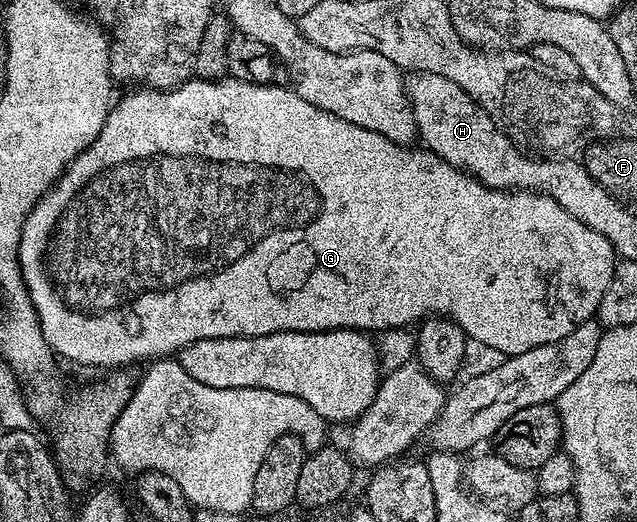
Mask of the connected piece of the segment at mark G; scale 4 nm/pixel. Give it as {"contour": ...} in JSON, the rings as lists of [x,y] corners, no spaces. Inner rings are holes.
{"contour":[[[194,77],[194,78],[191,78],[191,79],[189,79],[189,80],[188,80],[188,81],[186,81],[186,83],[180,83],[180,85],[179,85],[179,86],[177,86],[177,87],[175,87],[175,88],[172,88],[172,89],[170,89],[170,90],[167,90],[167,91],[158,91],[158,90],[156,90],[156,89],[133,89],[133,90],[130,90],[130,91],[133,91],[133,92],[131,92],[131,93],[130,93],[130,95],[125,95],[125,96],[123,96],[123,97],[122,97],[122,99],[121,99],[121,96],[120,96],[120,98],[118,98],[118,99],[117,99],[117,100],[116,100],[116,102],[114,102],[114,103],[113,103],[113,104],[112,104],[112,106],[110,106],[110,109],[109,109],[109,116],[108,116],[108,117],[107,117],[107,121],[106,121],[106,122],[105,122],[105,124],[104,124],[104,125],[103,125],[103,129],[102,129],[102,130],[101,130],[101,132],[100,132],[100,133],[99,133],[99,137],[95,137],[95,141],[91,141],[91,145],[90,145],[90,146],[89,146],[89,148],[87,148],[87,149],[86,149],[86,150],[85,150],[85,151],[84,151],[84,152],[83,152],[83,153],[79,153],[79,154],[78,154],[78,155],[77,155],[77,156],[75,156],[75,157],[74,157],[74,158],[73,158],[73,159],[72,159],[72,160],[71,160],[71,162],[70,162],[70,163],[69,163],[69,165],[68,165],[68,167],[66,167],[66,169],[65,169],[65,172],[64,172],[64,173],[62,173],[62,174],[61,174],[61,175],[60,175],[60,177],[58,177],[58,179],[57,179],[57,182],[56,182],[56,183],[54,183],[54,184],[53,184],[53,187],[52,187],[52,188],[51,188],[51,189],[50,189],[50,190],[49,190],[49,192],[47,192],[47,193],[46,193],[46,194],[45,194],[45,196],[44,196],[44,197],[43,197],[43,198],[42,198],[42,199],[40,199],[40,200],[39,200],[39,202],[38,202],[38,203],[37,203],[37,204],[35,204],[35,205],[34,205],[34,207],[33,207],[33,208],[32,208],[32,209],[31,209],[31,213],[27,213],[27,217],[26,217],[26,218],[25,218],[25,220],[24,220],[24,221],[23,221],[23,229],[22,229],[22,230],[21,230],[21,240],[20,240],[20,241],[19,241],[19,249],[18,249],[18,250],[17,250],[17,260],[18,260],[18,261],[19,261],[19,265],[20,265],[20,266],[21,266],[21,276],[22,276],[22,277],[23,277],[23,281],[24,281],[24,282],[25,282],[25,288],[26,288],[26,289],[27,289],[27,293],[28,293],[28,294],[29,294],[29,296],[30,296],[30,297],[31,297],[31,305],[32,305],[32,306],[33,306],[33,308],[34,308],[34,309],[35,309],[35,313],[36,313],[36,314],[37,314],[37,319],[38,319],[38,320],[39,320],[39,321],[40,321],[40,322],[41,322],[41,328],[42,328],[42,329],[43,329],[43,337],[44,337],[44,338],[45,338],[45,340],[46,340],[46,341],[47,341],[47,345],[48,345],[48,346],[49,346],[49,348],[51,348],[51,350],[52,350],[52,351],[53,351],[53,353],[54,353],[54,355],[56,355],[56,356],[58,356],[58,357],[60,357],[60,358],[61,358],[61,359],[62,359],[62,360],[65,360],[65,359],[70,359],[70,361],[71,361],[71,362],[73,362],[73,363],[82,363],[82,365],[83,365],[83,366],[85,366],[85,367],[109,367],[109,368],[105,368],[105,369],[125,369],[125,368],[128,368],[128,367],[129,367],[129,366],[130,366],[130,365],[129,365],[129,364],[128,364],[128,363],[137,363],[137,362],[139,362],[139,361],[140,361],[140,359],[145,359],[145,360],[144,360],[144,361],[156,361],[156,360],[158,360],[158,359],[160,359],[160,358],[162,358],[162,357],[169,357],[169,356],[172,356],[172,355],[173,355],[173,354],[174,354],[174,353],[177,353],[177,352],[180,352],[180,350],[181,350],[181,348],[182,348],[182,347],[189,347],[189,346],[191,346],[191,345],[192,345],[192,343],[194,343],[194,342],[195,342],[195,341],[199,341],[199,340],[200,340],[200,339],[214,339],[214,338],[215,338],[215,337],[239,337],[239,336],[240,336],[240,335],[245,335],[245,336],[247,336],[247,338],[248,338],[248,339],[250,339],[250,338],[251,338],[251,337],[263,337],[263,336],[264,336],[264,335],[266,335],[266,334],[267,334],[267,333],[279,333],[279,332],[280,332],[280,331],[337,331],[337,330],[339,330],[339,329],[340,329],[340,328],[341,328],[341,327],[348,327],[348,328],[349,328],[349,330],[350,330],[350,331],[364,331],[364,332],[366,332],[366,333],[374,333],[374,332],[373,332],[373,331],[377,331],[377,332],[376,332],[376,333],[384,333],[384,332],[386,332],[386,331],[392,331],[392,330],[394,330],[394,329],[405,329],[405,328],[408,328],[408,327],[409,327],[409,326],[410,326],[410,325],[413,325],[413,324],[416,324],[416,323],[417,323],[417,322],[418,322],[418,321],[421,321],[421,320],[424,320],[424,319],[425,319],[425,318],[426,318],[426,317],[433,317],[433,316],[437,316],[437,317],[448,317],[448,318],[450,318],[450,319],[454,319],[454,321],[456,321],[456,322],[457,322],[457,324],[458,324],[458,325],[460,325],[460,326],[461,326],[461,328],[463,328],[463,330],[465,330],[465,333],[466,333],[466,336],[468,336],[468,338],[469,338],[469,339],[470,339],[470,340],[472,340],[472,342],[473,342],[473,339],[474,339],[474,341],[475,341],[475,342],[477,342],[477,343],[482,343],[482,345],[483,345],[483,346],[485,346],[485,347],[490,347],[490,349],[491,349],[491,350],[493,350],[493,351],[502,351],[502,353],[501,353],[501,355],[502,355],[502,356],[505,356],[505,357],[508,357],[508,356],[512,356],[512,355],[517,355],[517,354],[521,354],[521,353],[526,353],[526,352],[527,352],[527,350],[529,350],[529,349],[534,349],[534,348],[538,348],[538,347],[539,347],[539,345],[546,345],[546,344],[548,344],[548,343],[551,343],[551,342],[555,342],[555,341],[557,341],[557,340],[558,340],[558,339],[559,339],[559,338],[563,338],[563,337],[565,337],[565,336],[567,336],[567,334],[569,334],[569,333],[571,333],[571,331],[572,331],[572,330],[575,330],[575,329],[576,329],[576,327],[577,327],[577,326],[579,326],[579,325],[580,325],[580,323],[583,323],[583,322],[587,322],[587,321],[589,321],[589,320],[592,320],[592,319],[593,319],[593,318],[594,318],[594,316],[596,316],[596,313],[597,313],[597,310],[598,310],[598,309],[599,309],[599,301],[603,301],[603,293],[607,293],[607,285],[611,285],[611,277],[612,277],[612,276],[613,276],[613,269],[614,269],[614,266],[615,266],[615,252],[614,252],[614,250],[613,250],[613,246],[612,246],[612,245],[611,245],[611,241],[607,241],[607,237],[603,237],[603,233],[595,233],[595,229],[591,229],[591,228],[590,228],[590,227],[588,227],[588,226],[587,226],[587,225],[583,225],[583,221],[575,221],[575,217],[571,217],[571,213],[567,213],[567,209],[563,209],[563,208],[562,208],[562,207],[560,207],[560,205],[559,205],[559,204],[558,204],[558,203],[557,203],[557,202],[555,202],[555,200],[553,200],[553,199],[550,199],[550,198],[549,198],[549,196],[547,196],[547,195],[542,195],[542,194],[540,194],[540,193],[538,193],[538,192],[536,192],[536,191],[496,191],[496,190],[495,190],[495,189],[494,189],[494,187],[488,187],[488,186],[487,186],[487,185],[483,185],[483,184],[482,184],[482,183],[481,183],[481,182],[480,182],[480,181],[479,181],[479,180],[478,180],[478,179],[476,179],[476,177],[475,177],[475,176],[473,176],[473,175],[468,175],[468,174],[467,174],[467,172],[465,172],[465,171],[459,171],[459,170],[457,170],[457,168],[455,168],[455,167],[453,167],[453,166],[451,166],[451,164],[450,164],[450,163],[448,163],[448,162],[447,162],[447,161],[443,161],[443,160],[442,160],[442,159],[440,159],[440,158],[439,158],[439,156],[437,156],[437,155],[436,155],[436,153],[434,153],[434,152],[433,152],[433,151],[431,151],[431,150],[428,150],[428,149],[420,149],[420,150],[421,150],[421,151],[416,151],[416,149],[415,149],[415,148],[416,148],[416,146],[413,146],[413,145],[405,145],[405,146],[402,146],[402,144],[399,144],[399,143],[393,143],[393,142],[392,142],[392,141],[390,141],[390,139],[388,139],[388,138],[387,138],[387,137],[383,137],[383,136],[382,136],[382,135],[380,135],[380,134],[379,134],[379,133],[375,133],[375,132],[374,132],[374,131],[372,131],[372,130],[371,130],[371,129],[363,129],[363,128],[362,128],[362,127],[360,127],[360,126],[359,126],[359,125],[355,125],[355,124],[354,124],[354,123],[352,123],[352,122],[351,122],[351,121],[343,121],[343,117],[335,117],[335,113],[327,113],[327,112],[326,112],[326,111],[324,111],[324,110],[323,110],[323,109],[319,109],[319,108],[318,108],[318,107],[316,107],[316,106],[315,106],[315,105],[311,105],[311,101],[303,101],[303,97],[299,97],[299,96],[298,96],[298,95],[297,95],[297,93],[296,93],[296,91],[294,91],[294,90],[292,90],[292,89],[290,89],[290,88],[289,88],[289,87],[288,87],[288,86],[285,86],[285,85],[274,85],[274,84],[271,84],[271,83],[248,83],[248,82],[247,82],[247,81],[239,81],[239,80],[238,80],[238,79],[234,79],[234,78],[232,78],[232,77],[226,77],[226,78],[223,78],[223,79],[215,79],[215,80],[212,80],[212,79],[199,79],[199,78],[196,78],[196,77]]]}

